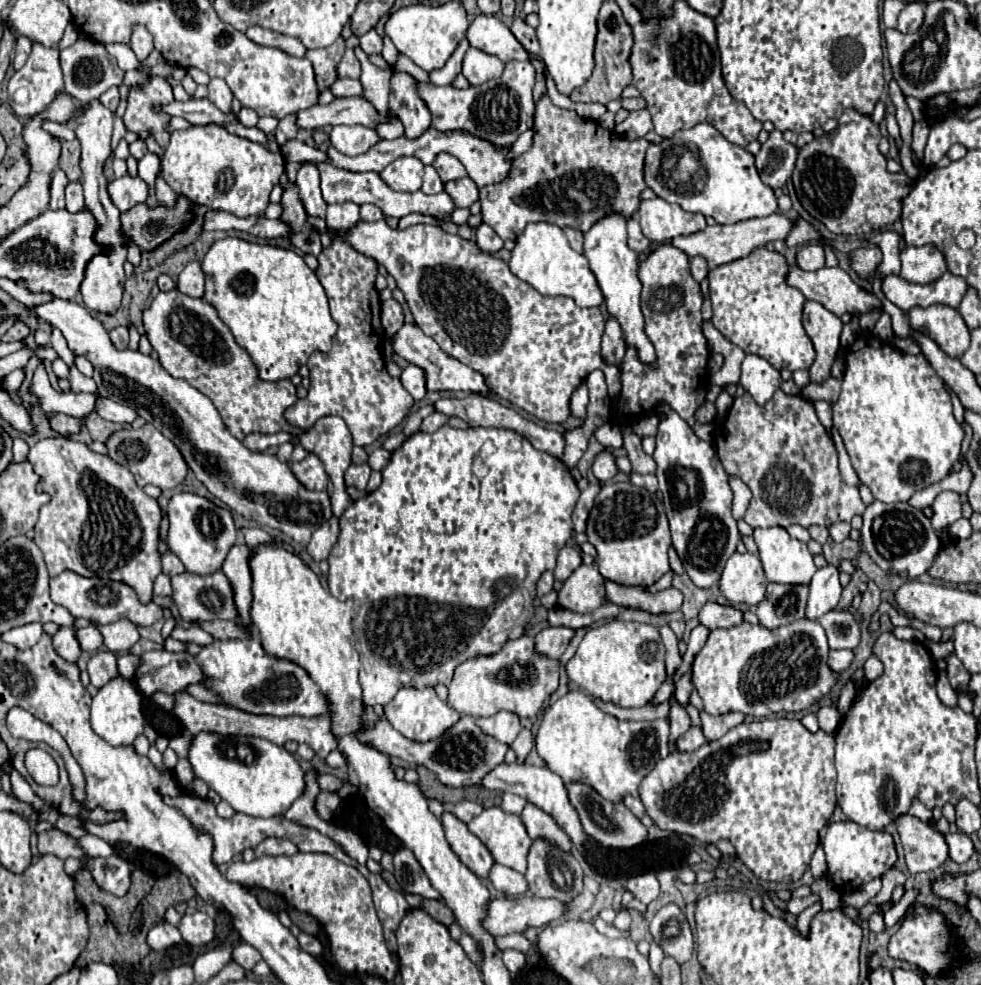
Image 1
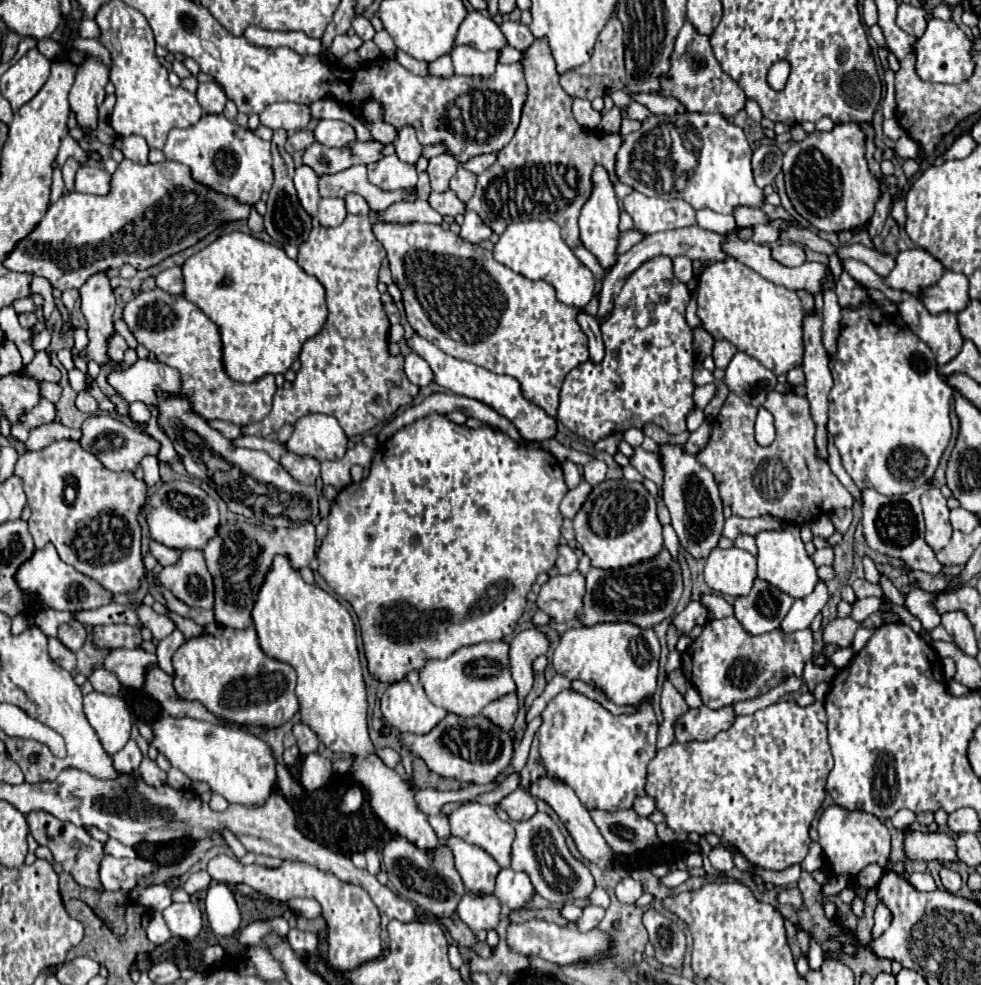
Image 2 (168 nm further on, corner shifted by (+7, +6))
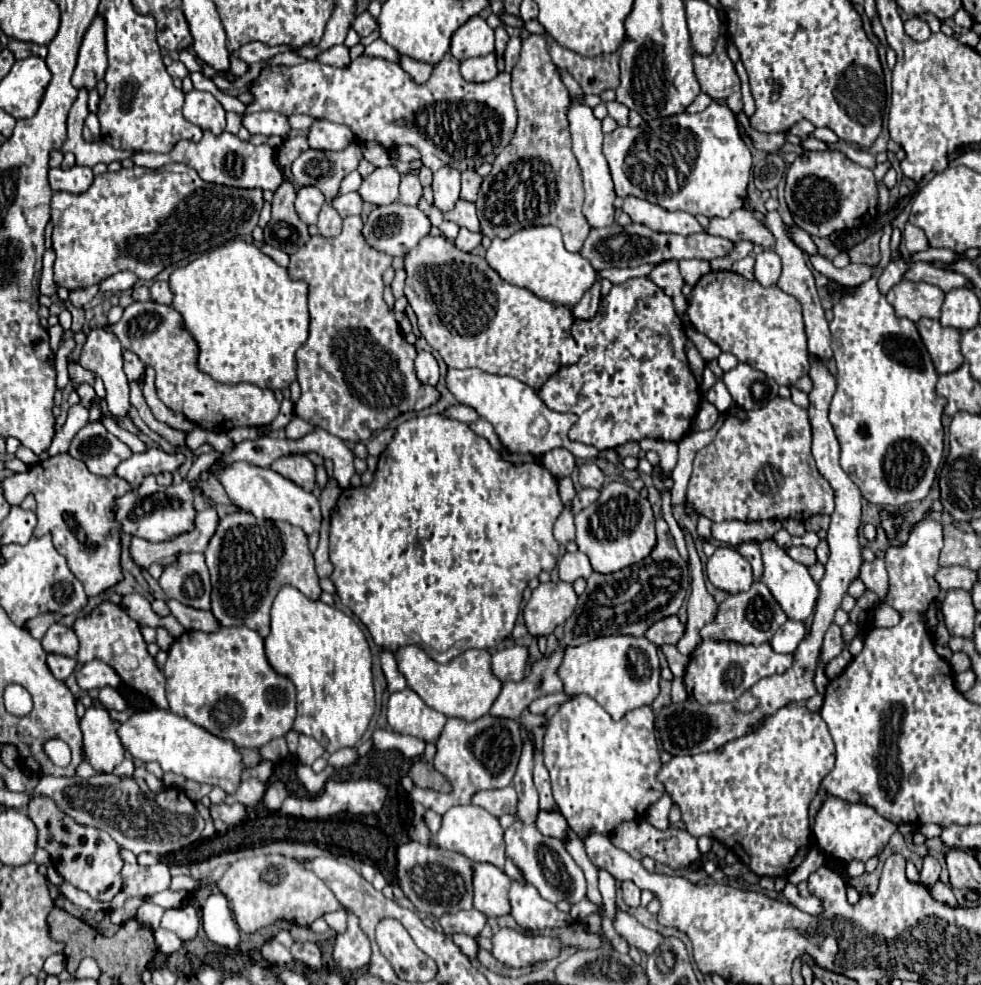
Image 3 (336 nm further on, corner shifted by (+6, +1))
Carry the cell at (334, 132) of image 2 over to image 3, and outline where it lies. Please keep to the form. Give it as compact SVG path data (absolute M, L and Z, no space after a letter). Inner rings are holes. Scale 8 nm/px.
M315 121L311 125L311 131L307 135L309 147L311 149L323 149L323 151L339 151L349 147L351 143L355 143L355 135L353 131L349 131L349 127L339 125L339 123L331 123L331 121Z

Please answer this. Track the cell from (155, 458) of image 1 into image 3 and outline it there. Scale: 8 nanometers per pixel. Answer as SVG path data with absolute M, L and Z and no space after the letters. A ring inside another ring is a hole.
M101 421L87 423L71 441L69 453L81 459L91 473L101 477L113 477L117 463L123 463L133 451L111 435Z

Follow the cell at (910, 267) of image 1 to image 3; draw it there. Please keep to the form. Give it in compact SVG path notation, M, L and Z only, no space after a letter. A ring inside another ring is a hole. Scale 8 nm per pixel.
M903 279L895 287L891 287L885 297L897 311L897 317L917 321L921 317L939 319L945 293L931 283L911 283Z

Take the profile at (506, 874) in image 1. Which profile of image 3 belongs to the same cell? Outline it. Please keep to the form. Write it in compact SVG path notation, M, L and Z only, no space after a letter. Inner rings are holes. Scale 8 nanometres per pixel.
M513 881L509 889L511 915L523 929L555 929L571 923L573 917L557 909L555 903L545 901L531 883Z

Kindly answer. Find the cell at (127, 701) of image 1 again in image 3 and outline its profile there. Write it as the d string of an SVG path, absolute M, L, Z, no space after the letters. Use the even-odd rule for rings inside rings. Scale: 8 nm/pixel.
M103 705L89 707L81 719L85 761L103 773L111 773L125 759L125 747L117 735L119 725Z

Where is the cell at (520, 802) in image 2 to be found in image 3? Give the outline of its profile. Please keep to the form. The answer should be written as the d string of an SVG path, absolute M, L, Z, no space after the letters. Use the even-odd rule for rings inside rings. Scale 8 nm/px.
M505 787L505 789L493 789L493 791L479 791L473 795L473 805L483 807L495 817L501 815L517 815L517 791L515 787Z

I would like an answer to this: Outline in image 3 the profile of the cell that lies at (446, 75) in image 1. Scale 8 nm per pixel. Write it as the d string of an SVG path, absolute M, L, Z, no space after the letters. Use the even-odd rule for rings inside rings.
M377 39L371 45L367 45L365 55L381 57L381 59L387 59L387 61L393 61L393 63L399 63L399 59L401 59L401 55L393 47L389 47L389 43L385 43L383 39Z

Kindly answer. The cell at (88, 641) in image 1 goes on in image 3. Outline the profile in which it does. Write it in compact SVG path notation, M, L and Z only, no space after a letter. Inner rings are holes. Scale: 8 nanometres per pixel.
M55 623L47 629L45 637L41 639L47 653L59 653L67 657L77 657L77 635L73 635L73 629Z

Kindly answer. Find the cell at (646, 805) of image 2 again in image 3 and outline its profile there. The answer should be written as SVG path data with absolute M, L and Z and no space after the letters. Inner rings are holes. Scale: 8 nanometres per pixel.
M665 793L657 803L653 803L649 809L647 809L647 815L645 815L645 819L653 825L653 827L657 827L657 829L667 829L669 827L669 809L671 809L671 799L669 799L669 795Z

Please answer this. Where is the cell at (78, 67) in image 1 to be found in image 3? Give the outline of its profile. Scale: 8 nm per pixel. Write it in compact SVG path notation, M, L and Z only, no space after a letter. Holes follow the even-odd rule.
M11 41L9 49L13 51L15 59L25 59L31 55L37 55L37 57L47 55L47 45L35 45L35 43L23 43L23 41Z

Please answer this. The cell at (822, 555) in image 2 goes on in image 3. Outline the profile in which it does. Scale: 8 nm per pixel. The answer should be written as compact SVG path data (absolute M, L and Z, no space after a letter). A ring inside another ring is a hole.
M789 547L787 549L787 553L795 559L795 561L799 561L799 563L803 563L803 565L815 565L817 563L817 555L815 555L815 551L813 549L807 549L807 547Z

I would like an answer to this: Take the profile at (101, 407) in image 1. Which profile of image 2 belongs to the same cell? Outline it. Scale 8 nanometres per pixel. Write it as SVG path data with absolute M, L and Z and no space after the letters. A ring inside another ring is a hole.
M78 392L78 396L76 396L76 408L82 410L82 412L88 412L88 414L96 414L96 410L98 410L96 400L88 392Z

